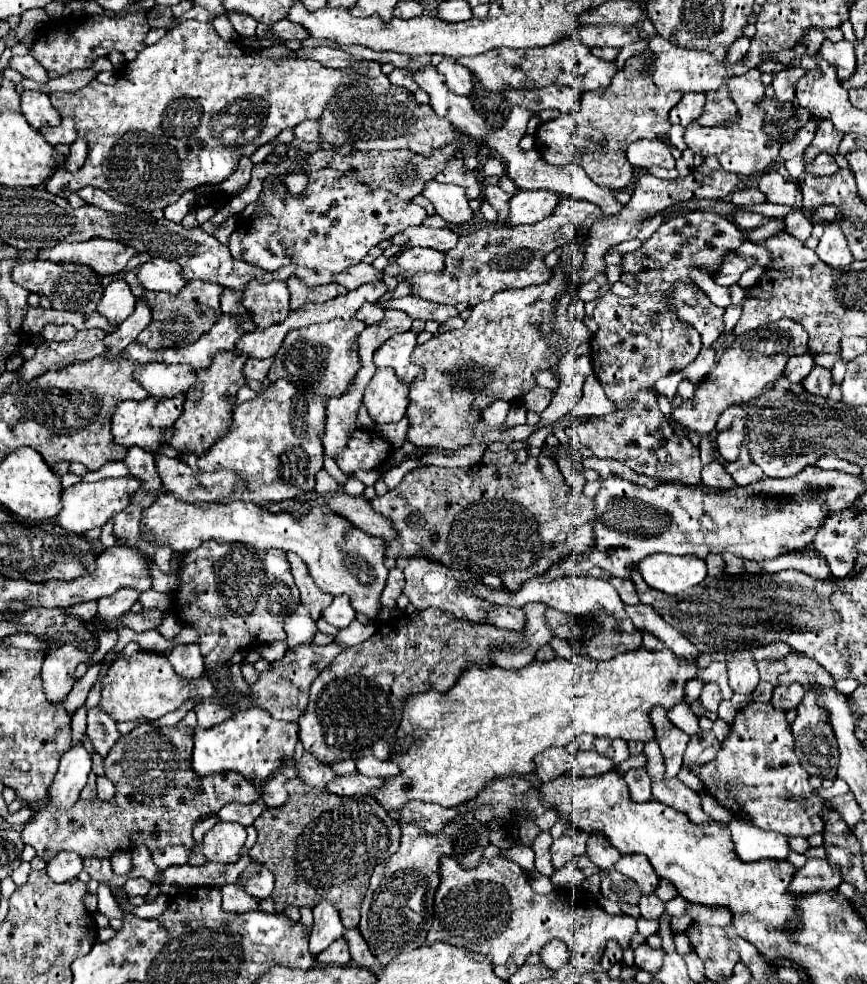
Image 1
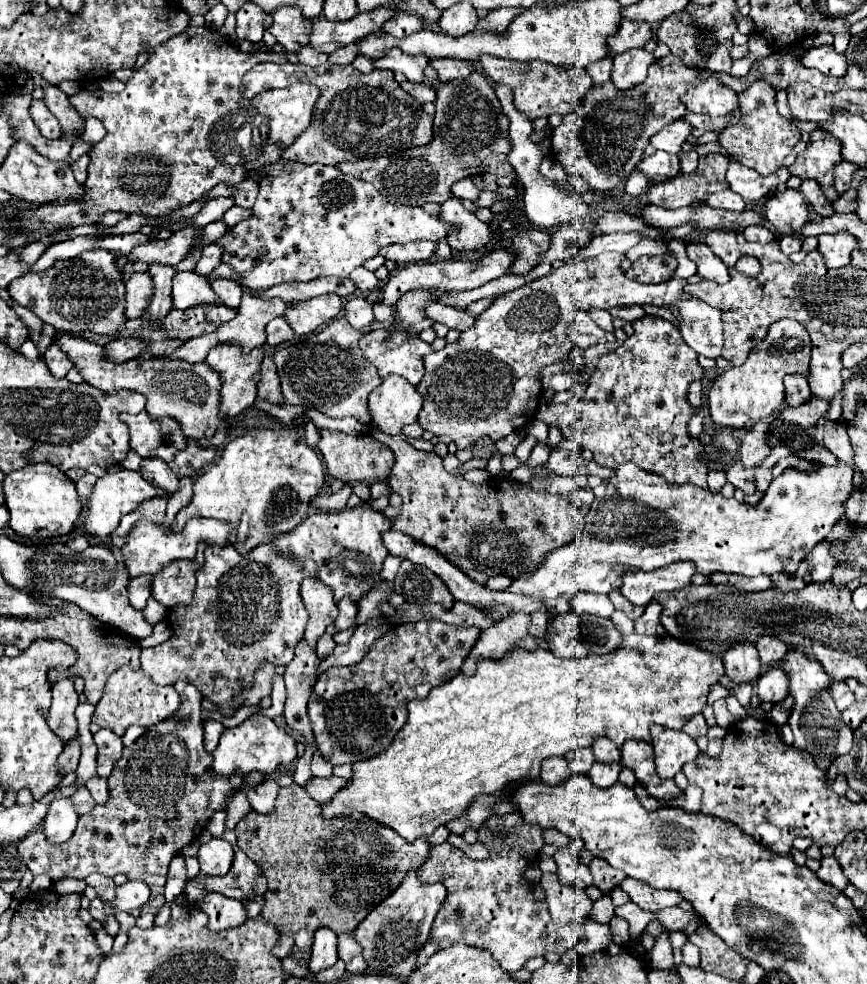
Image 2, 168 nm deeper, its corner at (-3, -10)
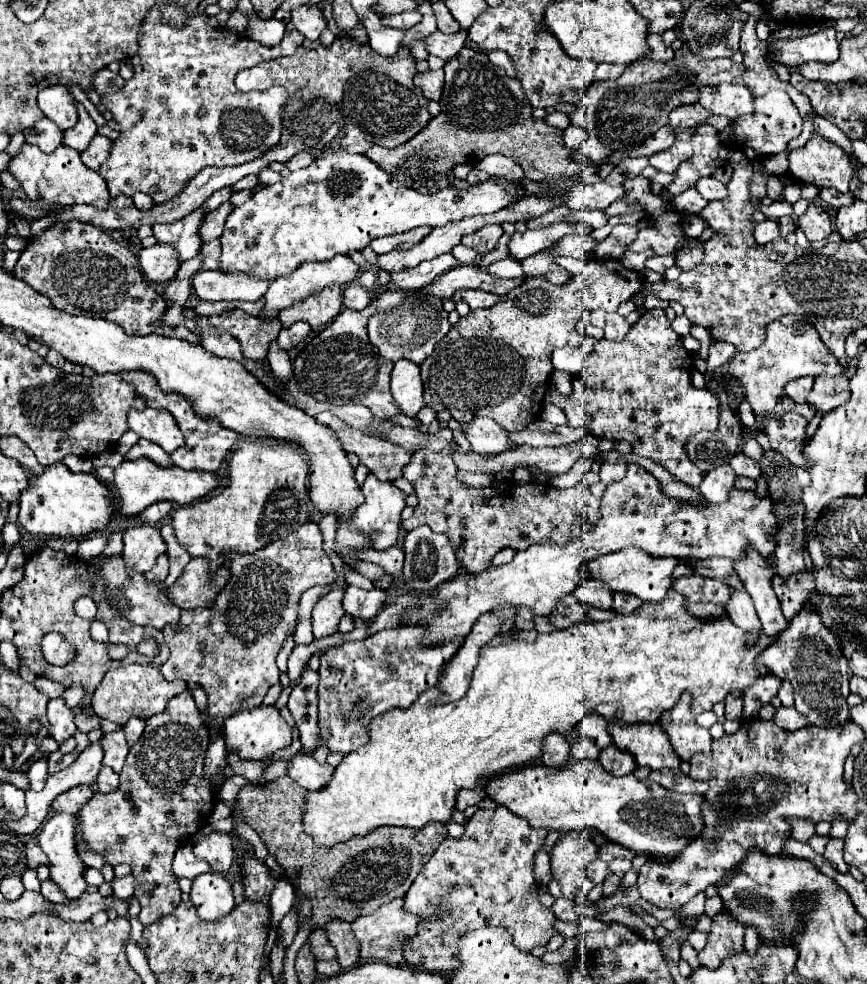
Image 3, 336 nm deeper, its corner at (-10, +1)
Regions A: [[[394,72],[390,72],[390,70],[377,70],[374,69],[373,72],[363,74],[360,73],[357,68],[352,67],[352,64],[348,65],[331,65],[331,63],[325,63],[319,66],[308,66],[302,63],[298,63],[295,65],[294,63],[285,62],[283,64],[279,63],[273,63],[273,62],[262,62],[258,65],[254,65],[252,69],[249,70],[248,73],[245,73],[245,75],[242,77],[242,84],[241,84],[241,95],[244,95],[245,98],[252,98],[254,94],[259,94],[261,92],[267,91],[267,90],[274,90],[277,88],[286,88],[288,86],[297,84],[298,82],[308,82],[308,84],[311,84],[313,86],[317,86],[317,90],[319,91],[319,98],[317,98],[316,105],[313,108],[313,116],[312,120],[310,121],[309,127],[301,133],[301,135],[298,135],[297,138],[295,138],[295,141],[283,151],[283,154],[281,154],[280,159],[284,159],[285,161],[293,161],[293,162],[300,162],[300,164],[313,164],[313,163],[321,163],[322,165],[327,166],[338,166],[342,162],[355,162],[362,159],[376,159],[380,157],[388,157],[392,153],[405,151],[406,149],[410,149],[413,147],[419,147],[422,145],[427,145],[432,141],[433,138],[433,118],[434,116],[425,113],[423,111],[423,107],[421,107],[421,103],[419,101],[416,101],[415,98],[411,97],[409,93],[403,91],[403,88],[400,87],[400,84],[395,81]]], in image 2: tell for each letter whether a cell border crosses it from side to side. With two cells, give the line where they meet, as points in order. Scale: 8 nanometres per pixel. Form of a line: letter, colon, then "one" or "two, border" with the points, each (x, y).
A: one

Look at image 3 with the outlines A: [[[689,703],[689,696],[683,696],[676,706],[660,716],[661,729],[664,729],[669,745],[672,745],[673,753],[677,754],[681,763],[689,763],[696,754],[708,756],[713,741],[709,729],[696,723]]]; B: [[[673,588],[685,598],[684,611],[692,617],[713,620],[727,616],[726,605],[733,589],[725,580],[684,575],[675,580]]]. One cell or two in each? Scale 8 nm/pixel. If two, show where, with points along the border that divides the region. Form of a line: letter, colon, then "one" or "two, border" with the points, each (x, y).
A: one
B: one

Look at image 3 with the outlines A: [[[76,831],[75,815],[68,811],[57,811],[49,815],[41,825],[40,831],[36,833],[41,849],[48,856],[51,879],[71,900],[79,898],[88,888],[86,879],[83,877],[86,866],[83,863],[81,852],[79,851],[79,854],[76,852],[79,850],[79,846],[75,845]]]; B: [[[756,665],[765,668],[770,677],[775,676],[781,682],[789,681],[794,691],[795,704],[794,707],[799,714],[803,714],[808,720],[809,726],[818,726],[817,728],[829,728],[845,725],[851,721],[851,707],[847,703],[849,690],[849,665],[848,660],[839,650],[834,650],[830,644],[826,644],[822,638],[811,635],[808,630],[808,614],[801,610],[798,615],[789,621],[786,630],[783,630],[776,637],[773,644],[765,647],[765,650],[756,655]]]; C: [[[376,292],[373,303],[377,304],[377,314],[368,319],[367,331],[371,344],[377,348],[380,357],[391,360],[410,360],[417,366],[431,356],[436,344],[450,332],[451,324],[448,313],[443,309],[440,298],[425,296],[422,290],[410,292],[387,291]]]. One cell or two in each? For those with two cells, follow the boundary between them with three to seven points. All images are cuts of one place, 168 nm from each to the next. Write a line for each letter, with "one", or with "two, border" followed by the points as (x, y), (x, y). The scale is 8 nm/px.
A: one
B: one
C: one

